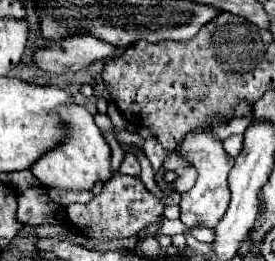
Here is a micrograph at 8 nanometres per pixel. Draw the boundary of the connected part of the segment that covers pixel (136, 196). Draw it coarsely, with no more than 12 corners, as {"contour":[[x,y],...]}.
{"contour":[[140,177],[108,179],[66,207],[88,237],[134,237],[164,203]]}

